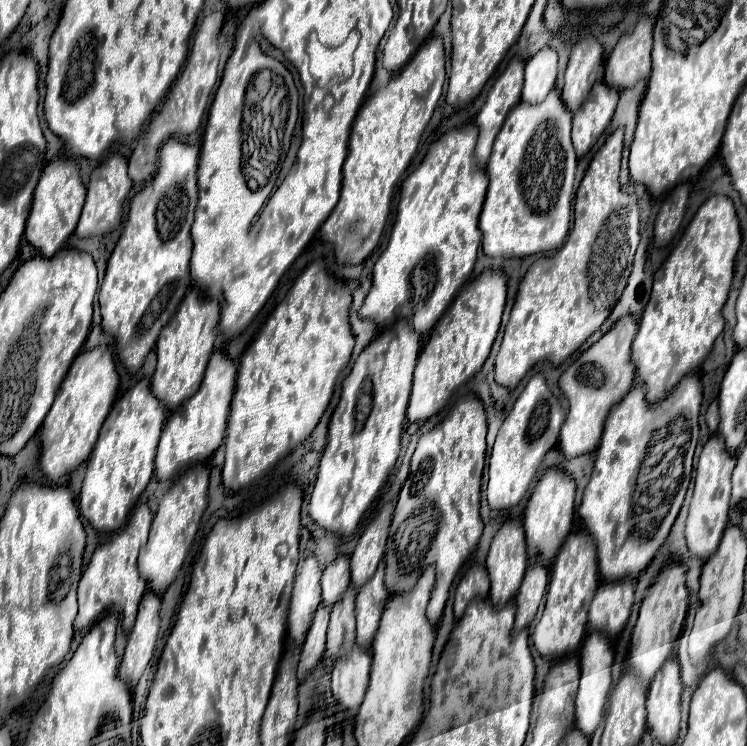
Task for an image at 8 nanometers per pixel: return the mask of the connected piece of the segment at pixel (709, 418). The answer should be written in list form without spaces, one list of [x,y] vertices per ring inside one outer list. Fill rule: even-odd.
[[[714,400],[710,406],[708,406],[708,410],[706,410],[706,424],[708,424],[708,430],[714,434],[716,432],[716,428],[718,428],[718,420],[720,420],[720,416],[718,416],[718,402]]]

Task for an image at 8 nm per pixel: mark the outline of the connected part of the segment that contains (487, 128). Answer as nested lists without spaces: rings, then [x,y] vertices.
[[[514,56],[508,62],[506,70],[496,78],[482,110],[476,116],[480,136],[478,136],[474,156],[476,156],[476,162],[480,164],[480,168],[484,168],[490,158],[494,138],[498,136],[506,114],[510,112],[512,106],[516,106],[520,102],[522,82],[524,82],[524,60]]]

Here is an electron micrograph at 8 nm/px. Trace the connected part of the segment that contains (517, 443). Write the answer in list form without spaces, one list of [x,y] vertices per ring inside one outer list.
[[[540,372],[534,374],[528,380],[522,394],[518,396],[512,412],[500,426],[494,448],[492,448],[490,478],[488,478],[488,488],[486,488],[486,500],[490,508],[504,510],[504,508],[516,506],[522,500],[544,454],[556,444],[562,422],[564,422],[564,410],[560,408],[560,402],[548,390],[542,374]]]

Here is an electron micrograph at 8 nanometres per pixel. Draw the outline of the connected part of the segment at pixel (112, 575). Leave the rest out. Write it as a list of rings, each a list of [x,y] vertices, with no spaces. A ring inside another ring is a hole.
[[[136,504],[136,508],[132,510],[126,526],[118,534],[114,534],[112,540],[100,544],[94,550],[94,556],[88,562],[88,566],[86,566],[82,578],[80,578],[80,584],[78,584],[78,616],[76,616],[76,622],[74,622],[76,630],[80,630],[84,626],[92,626],[102,616],[102,612],[106,612],[110,608],[116,608],[116,610],[122,612],[124,632],[128,634],[132,630],[140,598],[146,592],[146,580],[138,574],[136,558],[138,558],[140,548],[148,540],[150,522],[152,522],[152,514],[150,514],[148,506]]]

